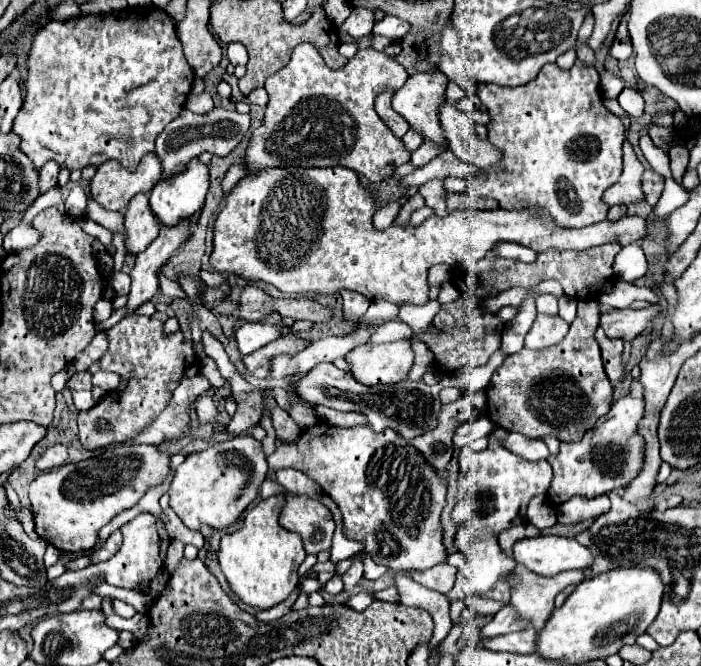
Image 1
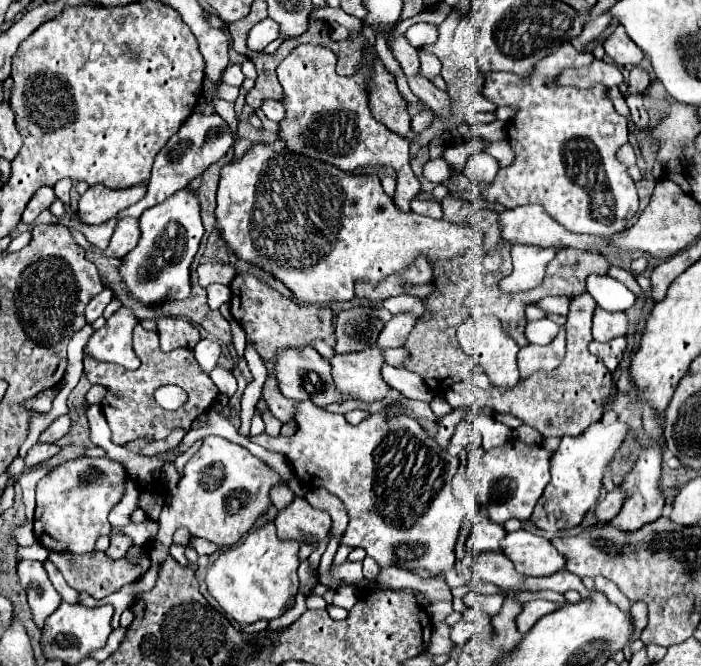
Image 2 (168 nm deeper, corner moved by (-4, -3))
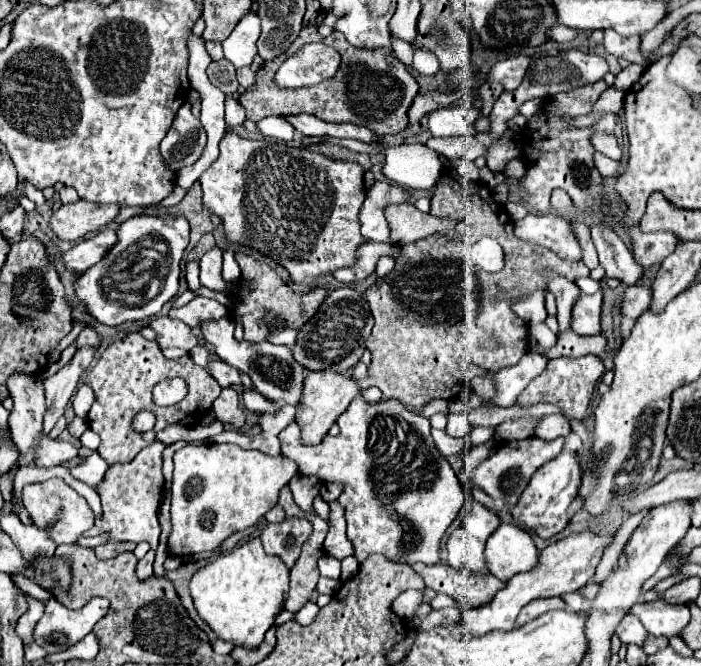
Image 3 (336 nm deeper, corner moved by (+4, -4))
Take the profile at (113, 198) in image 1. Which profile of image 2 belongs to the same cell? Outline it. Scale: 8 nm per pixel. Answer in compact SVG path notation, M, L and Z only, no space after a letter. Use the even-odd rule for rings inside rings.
M102 185L90 187L78 201L78 217L86 225L100 225L140 201L144 193L146 185L136 185L132 189L104 189Z

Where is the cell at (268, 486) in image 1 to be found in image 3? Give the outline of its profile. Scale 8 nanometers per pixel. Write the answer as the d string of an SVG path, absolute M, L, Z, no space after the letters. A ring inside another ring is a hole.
M286 518L280 524L266 524L260 534L266 554L280 556L292 568L300 556L302 544L312 534L312 524L306 518Z

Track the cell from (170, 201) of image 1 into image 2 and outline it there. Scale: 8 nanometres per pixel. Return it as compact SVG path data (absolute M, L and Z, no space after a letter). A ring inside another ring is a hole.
M180 189L180 193L174 193L168 201L144 211L138 221L140 241L136 249L122 257L118 267L126 293L148 305L186 299L190 295L190 265L204 235L196 193Z

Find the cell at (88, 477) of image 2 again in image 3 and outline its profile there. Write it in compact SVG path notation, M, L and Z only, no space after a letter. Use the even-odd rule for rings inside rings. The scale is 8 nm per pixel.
M50 478L46 482L28 484L22 494L24 508L28 510L32 522L38 528L44 528L56 544L76 544L76 540L94 526L94 514L88 506L86 498L80 496L74 488L70 488L62 478Z

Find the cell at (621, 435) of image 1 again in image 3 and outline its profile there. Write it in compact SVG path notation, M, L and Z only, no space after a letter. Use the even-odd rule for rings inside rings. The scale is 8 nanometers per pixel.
M564 448L554 460L546 462L528 482L526 490L524 490L524 498L520 498L520 502L516 504L516 508L512 510L512 516L516 522L528 526L530 530L534 530L540 538L548 540L552 536L556 536L558 532L562 532L568 522L568 510L572 500L578 496L582 484L582 472L580 472L580 462L576 452Z

